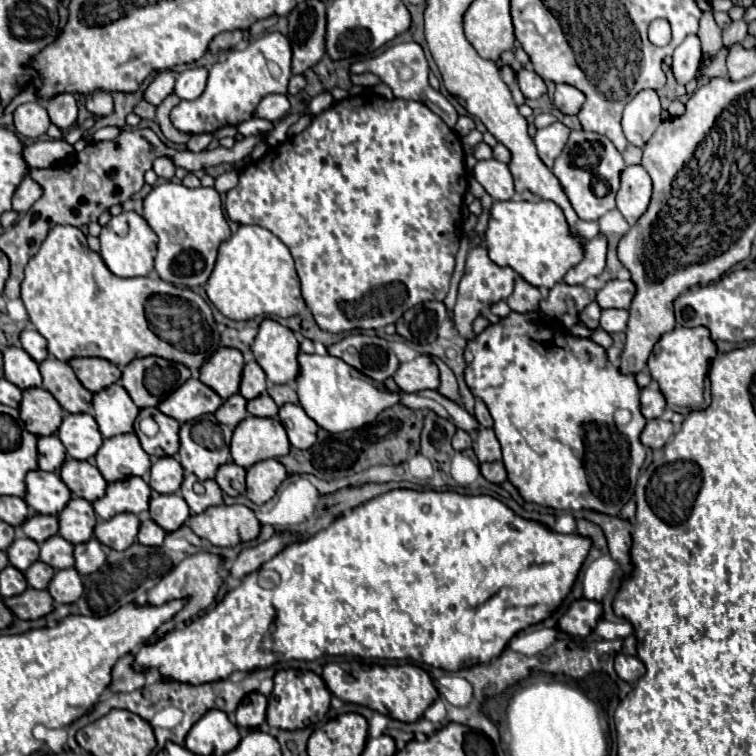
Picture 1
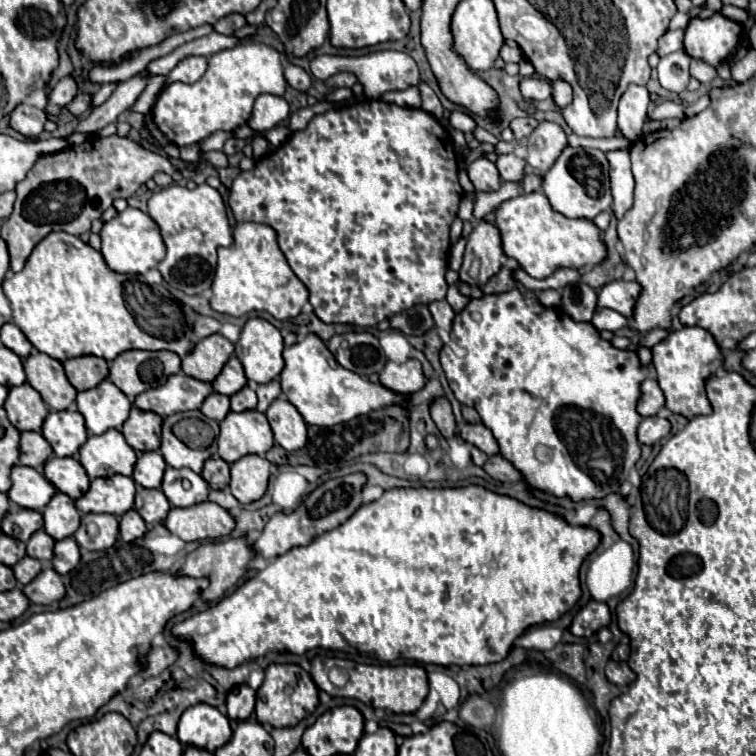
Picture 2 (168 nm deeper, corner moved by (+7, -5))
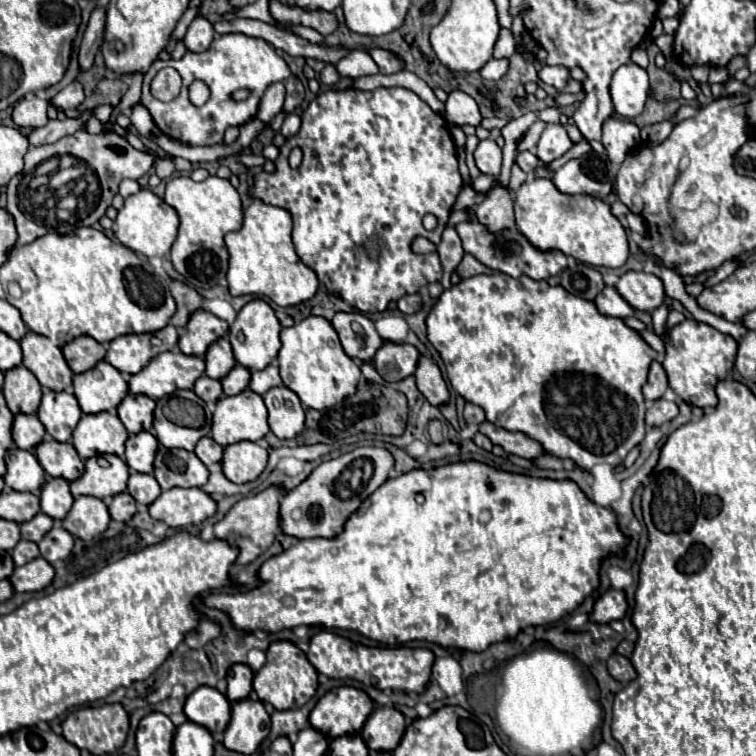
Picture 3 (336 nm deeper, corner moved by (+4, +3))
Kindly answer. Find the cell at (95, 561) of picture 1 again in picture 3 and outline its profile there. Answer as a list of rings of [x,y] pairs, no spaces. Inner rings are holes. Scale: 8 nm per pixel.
[[[56,523],[52,531],[46,533],[46,537],[38,543],[38,547],[40,547],[40,555],[48,563],[56,563],[60,559],[66,559],[72,553],[74,537],[66,529],[62,529],[60,523]]]

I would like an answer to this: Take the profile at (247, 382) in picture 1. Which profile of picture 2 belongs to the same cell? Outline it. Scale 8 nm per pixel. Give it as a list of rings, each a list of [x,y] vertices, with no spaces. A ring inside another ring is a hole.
[[[235,355],[229,357],[229,361],[223,365],[221,373],[213,379],[213,391],[223,393],[227,397],[231,397],[231,393],[237,393],[239,389],[243,389],[243,385],[247,385],[247,379],[243,377],[243,367],[239,365],[239,359]]]

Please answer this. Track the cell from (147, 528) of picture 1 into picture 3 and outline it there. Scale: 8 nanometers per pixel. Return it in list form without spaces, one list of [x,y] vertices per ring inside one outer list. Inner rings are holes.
[[[120,493],[108,501],[108,511],[114,521],[126,523],[136,515],[136,501],[130,493]]]

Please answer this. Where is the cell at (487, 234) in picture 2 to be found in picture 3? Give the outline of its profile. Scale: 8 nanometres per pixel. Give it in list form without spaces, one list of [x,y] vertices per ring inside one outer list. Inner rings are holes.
[[[498,183],[488,191],[488,197],[474,207],[476,221],[484,225],[490,233],[500,233],[502,229],[514,227],[514,211],[512,211],[512,197],[508,189],[500,187]]]

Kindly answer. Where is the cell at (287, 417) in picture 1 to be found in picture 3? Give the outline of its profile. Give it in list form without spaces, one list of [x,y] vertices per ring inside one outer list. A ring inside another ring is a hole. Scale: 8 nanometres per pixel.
[[[274,387],[264,395],[270,431],[280,439],[294,439],[304,429],[304,407],[288,387]]]

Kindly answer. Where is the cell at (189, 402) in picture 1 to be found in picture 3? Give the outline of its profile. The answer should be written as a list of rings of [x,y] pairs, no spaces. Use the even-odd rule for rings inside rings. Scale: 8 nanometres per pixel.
[[[166,351],[154,357],[140,373],[132,375],[128,387],[132,393],[162,399],[174,393],[174,389],[194,389],[194,381],[204,375],[204,369],[206,365],[202,357]]]

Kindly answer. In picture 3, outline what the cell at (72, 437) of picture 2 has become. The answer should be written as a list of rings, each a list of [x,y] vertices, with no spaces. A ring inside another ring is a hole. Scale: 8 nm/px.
[[[44,389],[42,403],[36,411],[36,417],[42,421],[46,431],[60,443],[70,441],[74,425],[78,425],[82,411],[76,397],[68,391],[48,391]]]

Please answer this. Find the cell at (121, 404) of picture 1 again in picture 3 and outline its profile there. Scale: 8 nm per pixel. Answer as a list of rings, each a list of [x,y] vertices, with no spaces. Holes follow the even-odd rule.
[[[104,359],[94,369],[74,375],[74,395],[80,397],[78,403],[86,415],[114,411],[126,393],[128,383],[124,375]]]

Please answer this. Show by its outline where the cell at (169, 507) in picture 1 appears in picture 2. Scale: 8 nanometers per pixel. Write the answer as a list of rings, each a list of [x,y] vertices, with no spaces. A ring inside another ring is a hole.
[[[137,485],[133,507],[145,519],[147,525],[161,523],[171,509],[171,505],[167,505],[167,497],[163,497],[161,489],[143,489],[141,485]]]

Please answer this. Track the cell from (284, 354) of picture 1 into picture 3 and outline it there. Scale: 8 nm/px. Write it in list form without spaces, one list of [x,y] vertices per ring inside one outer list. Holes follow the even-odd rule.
[[[254,299],[254,301],[246,303],[240,309],[234,325],[228,331],[228,339],[232,343],[236,361],[240,365],[244,365],[246,369],[250,369],[250,371],[266,369],[276,359],[276,355],[278,355],[278,349],[280,349],[280,329],[282,329],[280,321],[276,319],[272,307],[266,301]]]

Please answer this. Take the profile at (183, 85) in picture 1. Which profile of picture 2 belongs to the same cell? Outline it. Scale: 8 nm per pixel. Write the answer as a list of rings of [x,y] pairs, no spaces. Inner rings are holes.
[[[189,55],[183,61],[179,61],[179,65],[169,73],[167,81],[183,81],[183,83],[191,83],[197,81],[207,69],[207,57],[203,55]]]

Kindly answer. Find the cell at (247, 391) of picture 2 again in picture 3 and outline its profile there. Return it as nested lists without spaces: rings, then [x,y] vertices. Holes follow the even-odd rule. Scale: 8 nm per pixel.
[[[236,365],[224,379],[222,379],[222,387],[224,387],[224,395],[238,395],[244,389],[248,389],[250,385],[250,371],[242,365]]]

